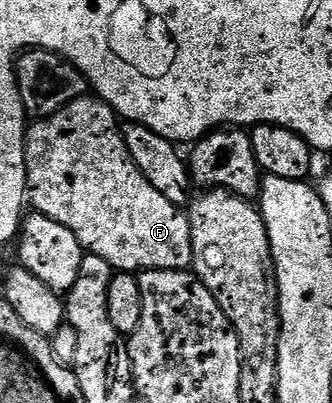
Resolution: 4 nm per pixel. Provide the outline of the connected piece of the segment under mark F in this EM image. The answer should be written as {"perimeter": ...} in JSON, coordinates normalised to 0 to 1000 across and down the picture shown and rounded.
{"perimeter":[[[256,241],[199,261],[184,275],[151,290],[105,298],[78,325],[72,417],[84,442],[78,494],[93,521],[175,548],[175,558],[199,558],[199,568],[211,568],[211,578],[223,578],[223,588],[235,588],[235,598],[250,608],[262,630],[307,638],[307,648],[319,648],[352,675],[560,672],[575,665],[578,558],[569,536],[545,516],[527,514],[512,499],[500,499],[500,489],[488,489],[488,479],[476,479],[476,469],[464,469],[464,459],[452,459],[452,449],[440,449],[440,439],[428,439],[416,409],[404,409],[404,400],[392,390],[392,370],[380,370],[364,298],[355,293],[349,273],[328,256],[313,253],[310,246]]]}

